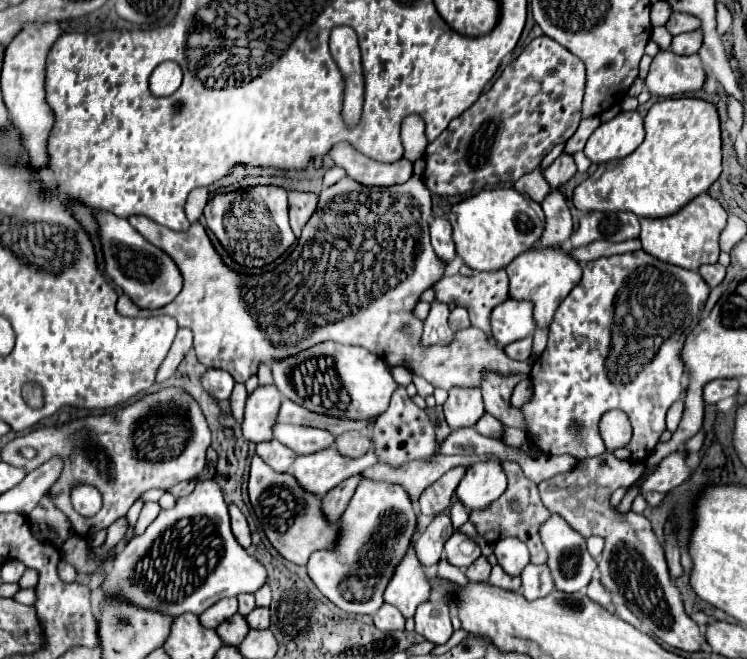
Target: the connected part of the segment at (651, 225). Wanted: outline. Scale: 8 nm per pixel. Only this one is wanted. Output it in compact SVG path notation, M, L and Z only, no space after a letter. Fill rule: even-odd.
M700 194L688 206L672 214L672 218L644 218L640 220L640 242L642 250L660 262L668 262L686 270L698 270L702 264L714 264L718 260L718 236L726 226L726 210L710 198L708 194Z

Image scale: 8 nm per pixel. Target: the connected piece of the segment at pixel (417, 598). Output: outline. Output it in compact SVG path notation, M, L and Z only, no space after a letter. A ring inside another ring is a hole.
M415 540L408 546L406 556L396 566L386 590L384 602L396 606L404 618L414 616L420 602L430 600L430 584L424 574L424 566L418 562L414 549Z

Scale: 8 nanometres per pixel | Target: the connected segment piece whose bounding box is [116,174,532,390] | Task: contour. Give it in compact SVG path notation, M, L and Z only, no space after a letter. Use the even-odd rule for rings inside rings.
M416 174L408 182L394 186L394 192L390 188L388 192L380 192L380 188L342 178L320 192L318 210L302 228L302 236L288 258L262 274L234 272L216 252L200 222L194 222L186 232L174 232L146 216L130 216L130 226L176 262L184 278L184 288L176 300L160 310L140 310L126 294L121 294L116 310L122 316L172 316L178 326L192 330L198 360L208 368L224 368L236 382L246 382L258 370L260 362L286 358L326 340L362 346L384 358L388 366L410 366L434 388L444 390L452 386L480 386L484 370L528 374L532 360L516 362L508 358L496 342L488 340L474 326L456 332L450 346L420 346L422 320L412 316L412 308L418 296L444 276L444 264L430 246L432 215L430 192ZM368 214L376 214L374 226L370 220L370 232L374 230L376 234L370 238L366 228ZM320 230L326 232L326 240L340 236L338 240L344 242L344 246L332 252L338 258L336 266L330 266L324 244L316 238L322 234ZM346 240L358 240L358 246L352 244L350 248ZM340 262L348 262L348 284L342 282L344 266Z

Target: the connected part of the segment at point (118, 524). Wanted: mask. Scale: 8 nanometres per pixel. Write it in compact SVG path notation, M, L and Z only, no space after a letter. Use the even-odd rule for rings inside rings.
M122 516L122 518L118 518L110 528L108 528L108 538L106 538L106 546L108 548L112 548L114 544L118 544L120 540L124 540L124 536L128 534L128 520L126 520L126 516Z

